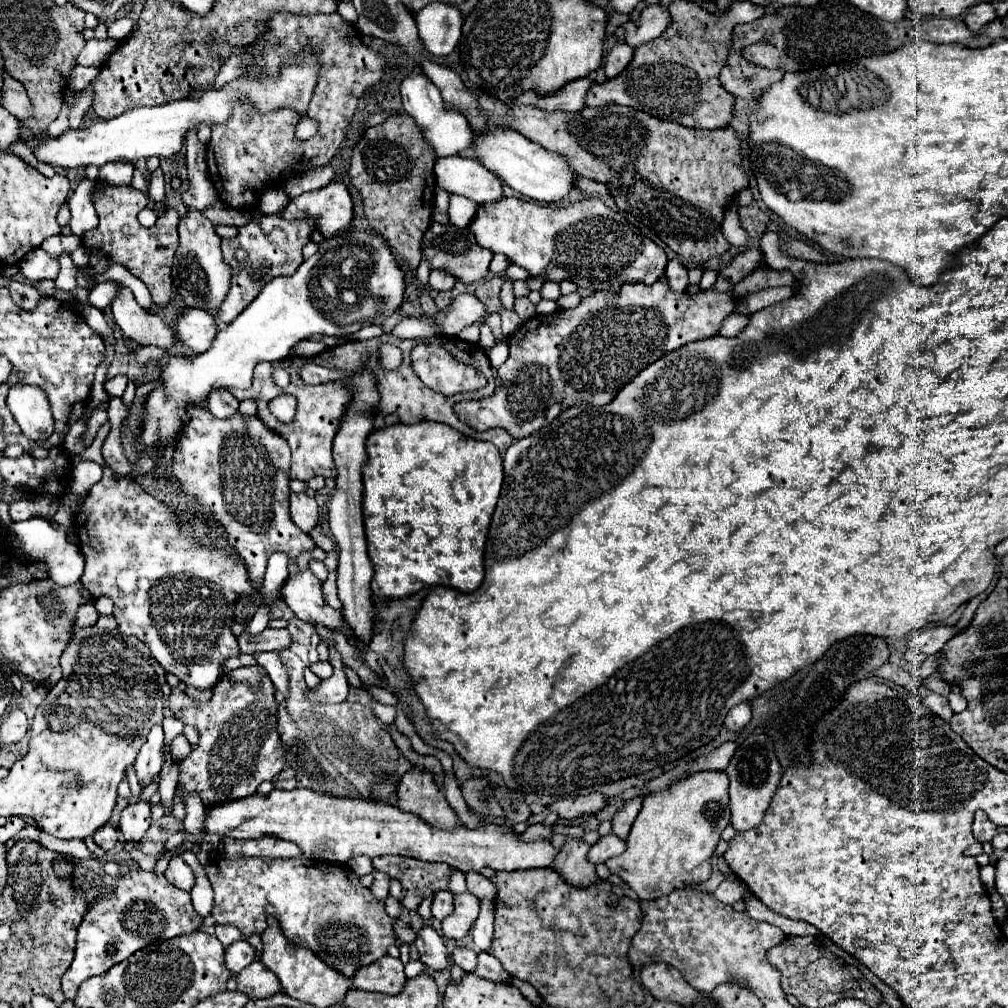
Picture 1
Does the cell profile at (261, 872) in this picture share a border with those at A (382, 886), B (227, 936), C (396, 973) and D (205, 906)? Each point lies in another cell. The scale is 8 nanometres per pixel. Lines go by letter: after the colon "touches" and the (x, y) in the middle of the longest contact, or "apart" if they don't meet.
A: touches (374, 896)
B: touches (233, 925)
C: touches (368, 964)
D: touches (212, 889)

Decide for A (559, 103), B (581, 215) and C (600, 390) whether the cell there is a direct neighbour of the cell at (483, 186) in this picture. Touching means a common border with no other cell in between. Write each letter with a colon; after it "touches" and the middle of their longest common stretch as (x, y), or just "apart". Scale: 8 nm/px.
A: apart
B: touches (492, 202)
C: apart

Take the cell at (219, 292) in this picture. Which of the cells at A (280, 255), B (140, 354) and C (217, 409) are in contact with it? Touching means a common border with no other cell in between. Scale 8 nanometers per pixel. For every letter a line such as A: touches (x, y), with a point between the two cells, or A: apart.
A: touches (230, 278)
B: apart
C: apart

